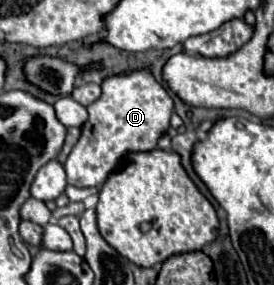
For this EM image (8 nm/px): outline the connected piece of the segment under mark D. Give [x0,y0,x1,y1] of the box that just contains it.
[65,69,173,187]

